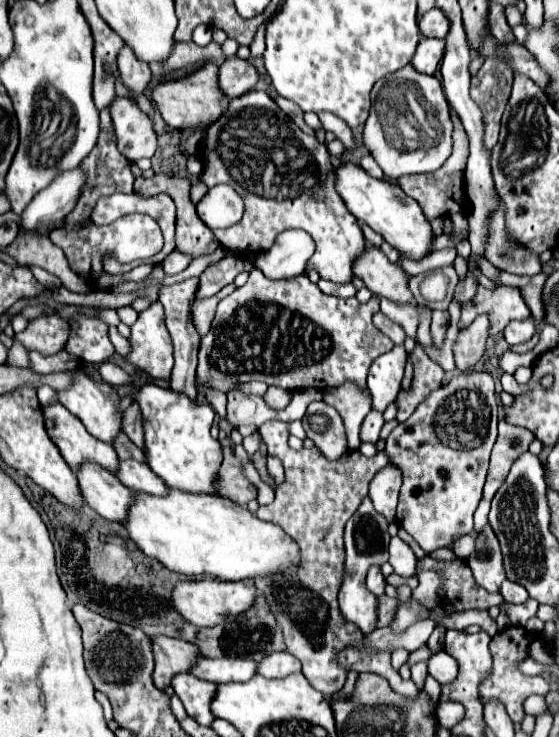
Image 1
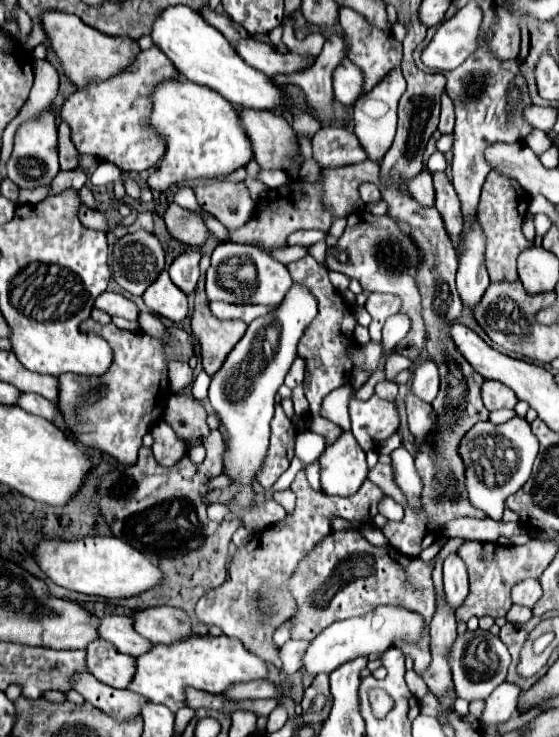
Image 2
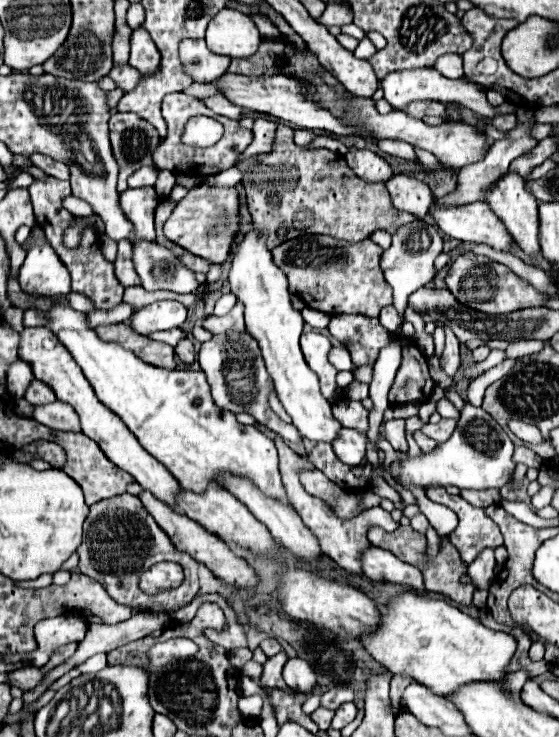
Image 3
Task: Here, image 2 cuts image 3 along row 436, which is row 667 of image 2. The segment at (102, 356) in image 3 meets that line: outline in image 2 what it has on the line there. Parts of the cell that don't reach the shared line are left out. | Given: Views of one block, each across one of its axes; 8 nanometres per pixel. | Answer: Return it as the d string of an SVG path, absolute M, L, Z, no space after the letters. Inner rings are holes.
M190 636L188 640L166 644L154 644L154 648L136 658L136 676L130 690L146 696L154 704L164 704L172 712L184 706L184 690L196 688L210 694L224 692L234 682L246 682L266 678L268 666L256 654L248 652L240 640L228 636Z

